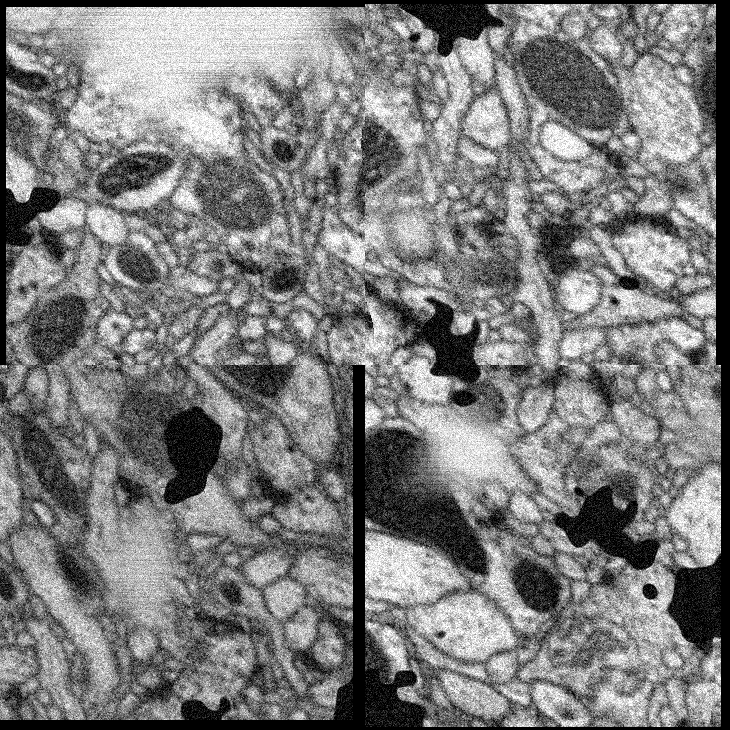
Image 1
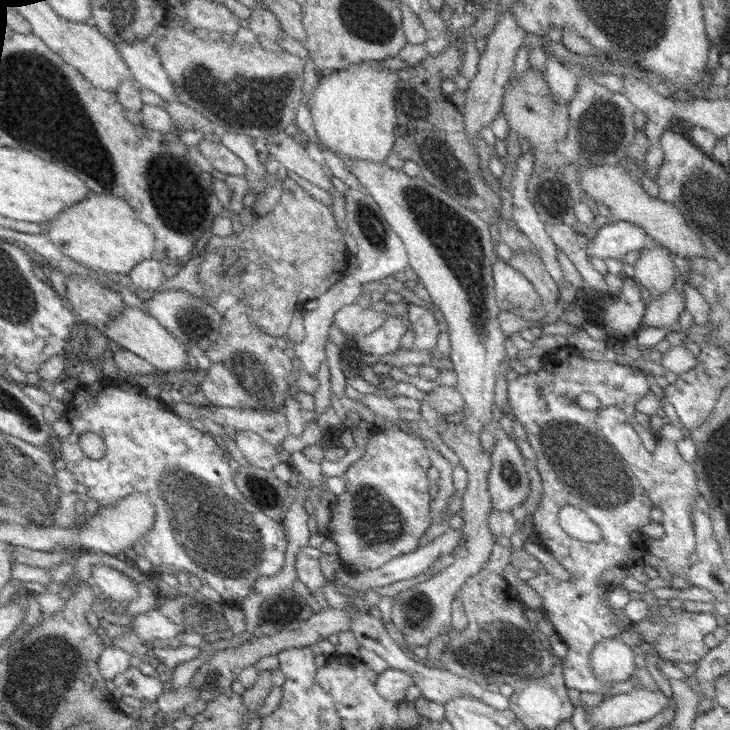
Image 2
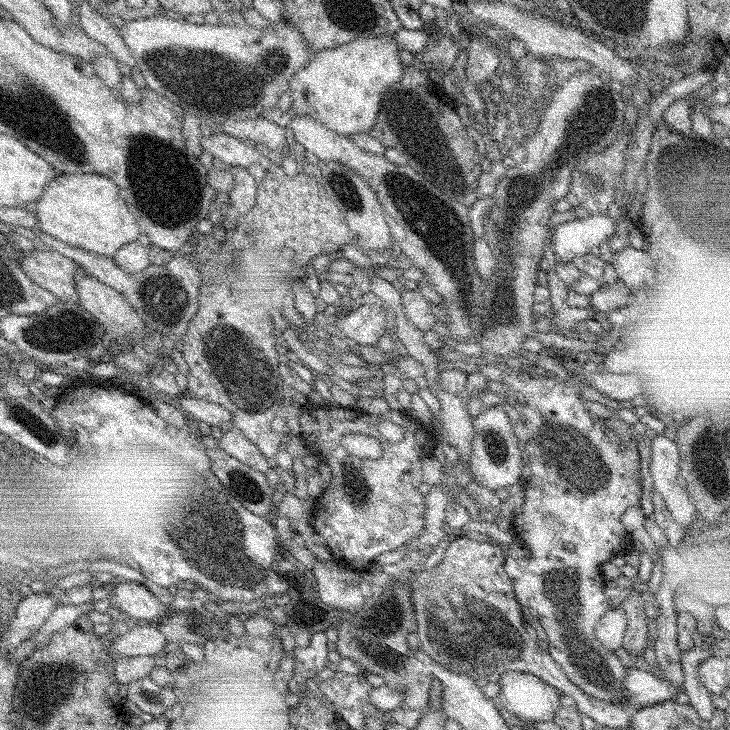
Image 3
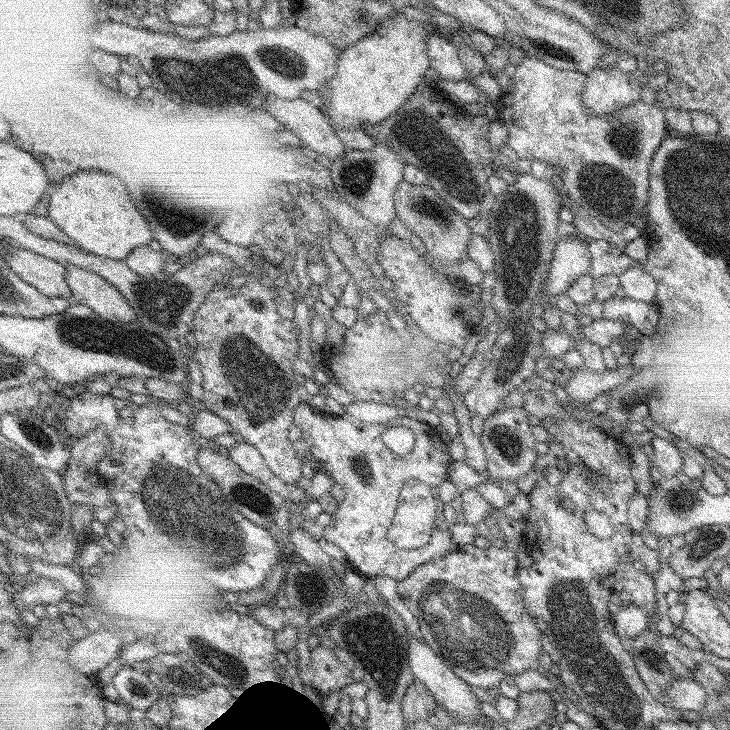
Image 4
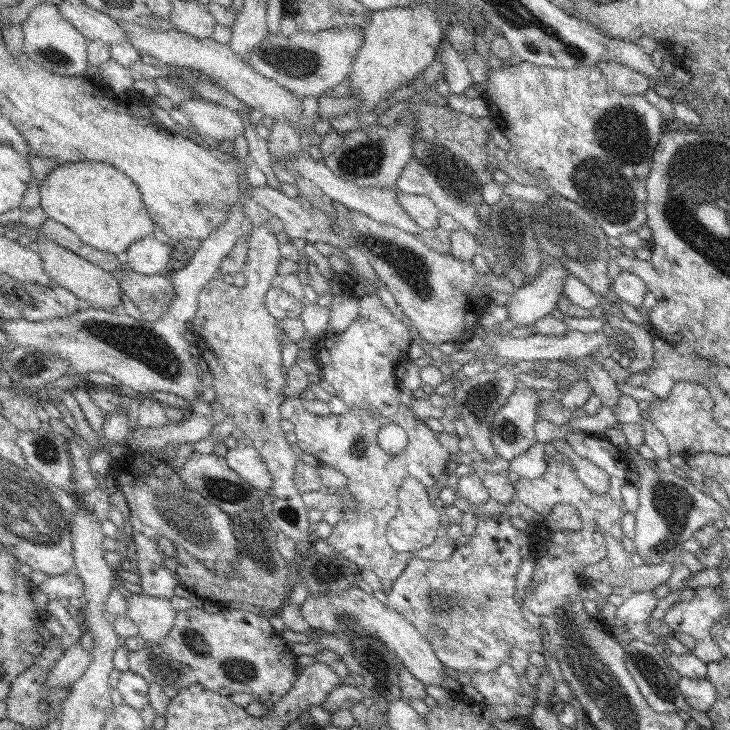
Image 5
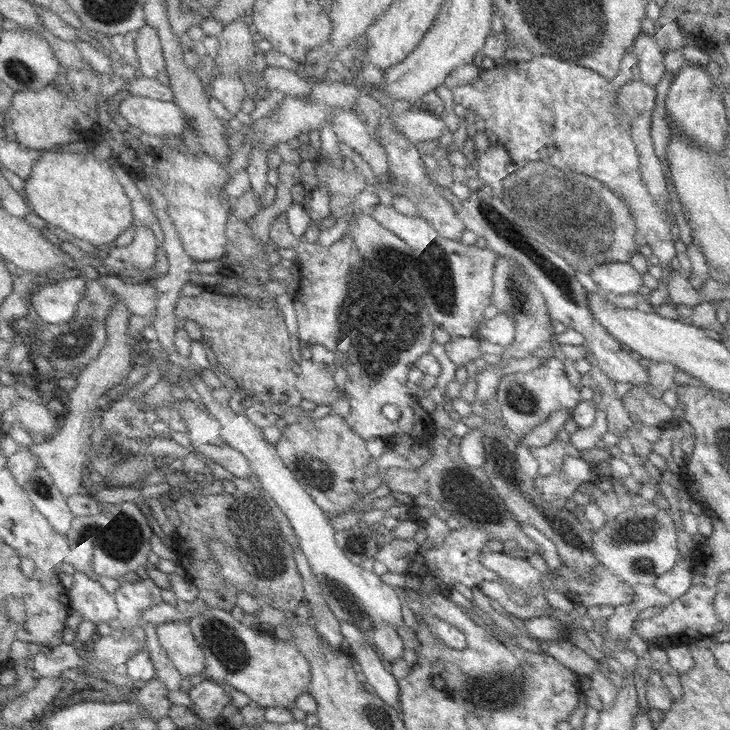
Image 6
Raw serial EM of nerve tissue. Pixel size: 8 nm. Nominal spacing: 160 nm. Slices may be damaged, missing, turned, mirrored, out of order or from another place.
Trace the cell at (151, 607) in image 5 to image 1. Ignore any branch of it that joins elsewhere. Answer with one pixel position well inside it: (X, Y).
(108, 224)

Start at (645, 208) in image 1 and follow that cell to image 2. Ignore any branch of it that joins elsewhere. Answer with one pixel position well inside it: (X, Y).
(709, 572)

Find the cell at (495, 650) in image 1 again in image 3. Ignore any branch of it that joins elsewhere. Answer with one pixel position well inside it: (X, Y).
(85, 210)

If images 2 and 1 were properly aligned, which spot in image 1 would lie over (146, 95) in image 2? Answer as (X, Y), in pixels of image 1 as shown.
(502, 473)

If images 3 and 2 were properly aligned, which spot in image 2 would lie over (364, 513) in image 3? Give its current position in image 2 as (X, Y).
(377, 523)

